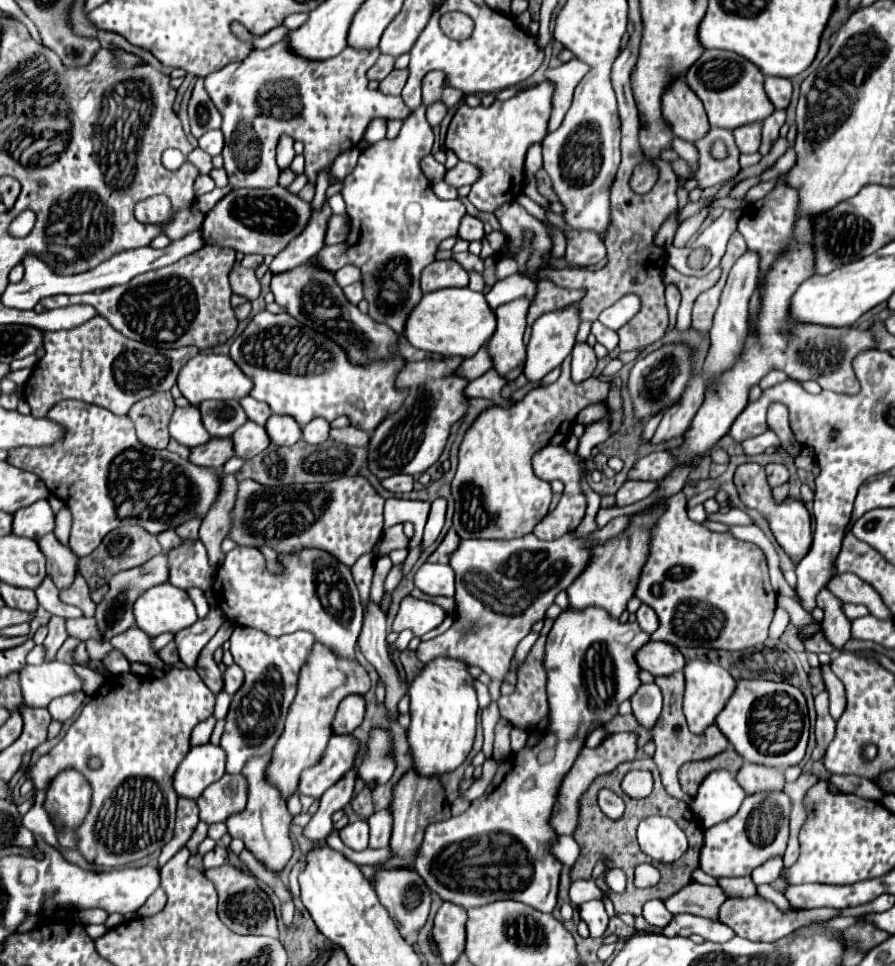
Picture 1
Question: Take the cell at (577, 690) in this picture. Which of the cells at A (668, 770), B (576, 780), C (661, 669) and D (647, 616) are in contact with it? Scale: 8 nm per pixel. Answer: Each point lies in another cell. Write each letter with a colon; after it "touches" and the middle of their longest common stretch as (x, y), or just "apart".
A: touches (610, 719)
B: touches (558, 791)
C: touches (636, 653)
D: touches (642, 629)

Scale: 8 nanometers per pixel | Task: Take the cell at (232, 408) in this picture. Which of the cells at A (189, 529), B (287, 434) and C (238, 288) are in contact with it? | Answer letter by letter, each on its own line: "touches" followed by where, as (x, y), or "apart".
A: apart
B: apart
C: apart

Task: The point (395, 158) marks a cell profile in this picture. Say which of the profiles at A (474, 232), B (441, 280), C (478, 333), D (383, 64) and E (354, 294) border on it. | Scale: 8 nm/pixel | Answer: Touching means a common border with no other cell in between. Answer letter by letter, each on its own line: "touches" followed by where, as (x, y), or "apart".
A: touches (459, 224)
B: touches (420, 275)
C: touches (409, 313)
D: apart
E: touches (362, 289)

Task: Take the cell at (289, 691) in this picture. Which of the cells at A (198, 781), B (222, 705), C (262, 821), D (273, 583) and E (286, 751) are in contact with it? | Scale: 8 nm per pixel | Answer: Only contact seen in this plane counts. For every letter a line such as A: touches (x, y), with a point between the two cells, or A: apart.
A: touches (225, 757)
B: touches (229, 706)
C: touches (253, 756)
D: touches (276, 636)
E: touches (294, 697)

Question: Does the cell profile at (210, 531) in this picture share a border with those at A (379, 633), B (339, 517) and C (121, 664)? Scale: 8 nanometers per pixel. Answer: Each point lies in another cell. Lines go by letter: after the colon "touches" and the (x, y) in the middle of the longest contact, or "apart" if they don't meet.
A: apart
B: touches (232, 509)
C: apart

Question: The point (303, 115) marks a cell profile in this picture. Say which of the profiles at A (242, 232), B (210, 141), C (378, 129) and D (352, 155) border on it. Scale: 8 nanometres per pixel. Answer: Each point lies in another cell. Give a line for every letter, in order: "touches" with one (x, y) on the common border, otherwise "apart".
A: touches (256, 188)
B: touches (223, 139)
C: touches (370, 121)
D: touches (340, 153)

